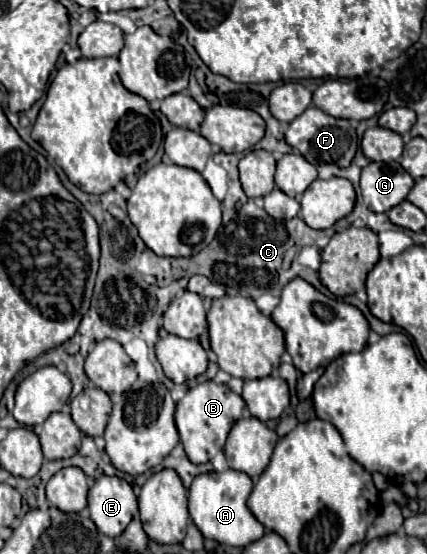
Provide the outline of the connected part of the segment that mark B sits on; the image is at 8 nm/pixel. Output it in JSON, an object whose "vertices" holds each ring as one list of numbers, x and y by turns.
{"vertices":[[205,381,187,391,187,395,177,403,175,411,175,425,181,435,181,445,185,447,185,453,191,463,201,465,211,461,219,451,223,451,225,439,231,431,231,427,241,419,245,401,231,393,225,385,219,385,215,381]]}

